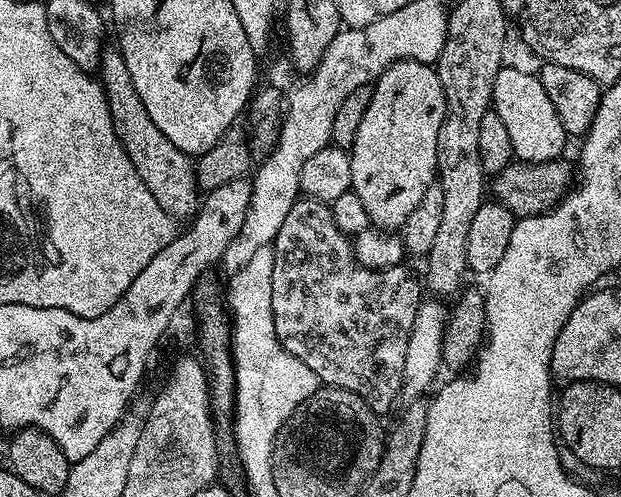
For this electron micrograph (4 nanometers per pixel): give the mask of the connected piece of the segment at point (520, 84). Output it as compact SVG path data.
M504 65L499 68L493 81L491 106L501 117L509 133L509 141L513 141L515 159L521 162L549 162L564 154L563 146L569 142L567 131L561 125L561 117L557 117L557 109L553 109L553 101L545 93L545 85L541 85L538 74L522 71L519 67Z

